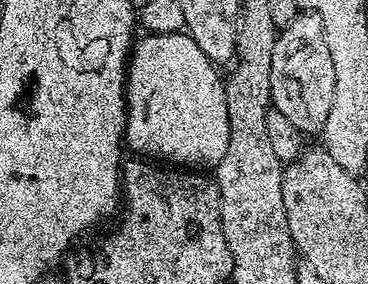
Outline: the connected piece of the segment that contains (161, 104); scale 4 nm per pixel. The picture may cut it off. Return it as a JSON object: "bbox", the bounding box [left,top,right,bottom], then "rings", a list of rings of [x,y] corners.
{"bbox":[125,31,230,170],"rings":[[[185,31],[155,36],[146,34],[143,37],[139,44],[137,41],[133,45],[126,66],[125,147],[129,151],[131,148],[134,151],[131,153],[142,158],[159,156],[162,159],[159,161],[169,162],[174,166],[193,166],[198,170],[213,169],[224,158],[230,137],[226,85],[223,77],[218,77],[219,69]]]}

